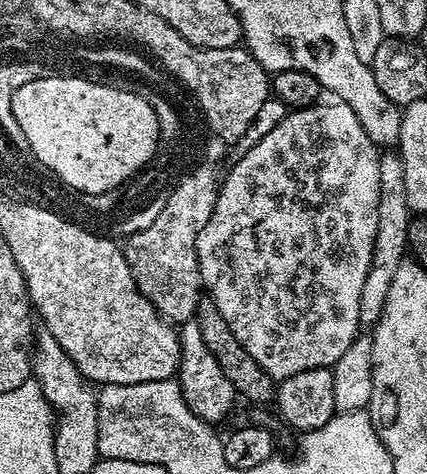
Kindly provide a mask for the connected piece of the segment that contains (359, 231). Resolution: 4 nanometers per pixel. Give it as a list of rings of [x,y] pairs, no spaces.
[[[330,100],[327,106],[322,105],[315,104],[313,106],[306,106],[302,110],[290,110],[284,116],[284,120],[280,120],[280,124],[276,124],[276,128],[272,128],[272,132],[268,132],[268,136],[264,140],[260,140],[260,144],[256,144],[256,148],[248,148],[248,152],[244,152],[244,156],[237,159],[234,167],[227,172],[226,178],[224,174],[224,177],[221,179],[218,188],[218,199],[212,208],[212,216],[208,216],[208,224],[204,224],[204,228],[200,228],[198,239],[196,240],[198,274],[202,277],[202,286],[205,293],[216,304],[220,316],[224,316],[224,320],[228,320],[228,328],[232,328],[232,336],[236,336],[236,340],[240,340],[244,352],[248,352],[248,356],[252,356],[252,360],[256,360],[256,364],[260,364],[260,368],[264,368],[264,372],[268,372],[268,376],[275,380],[283,380],[295,376],[296,373],[308,372],[310,369],[333,367],[334,362],[340,360],[340,356],[344,356],[344,352],[348,352],[348,348],[360,334],[358,324],[360,320],[360,292],[364,289],[364,280],[368,277],[368,268],[372,264],[372,248],[376,244],[376,212],[380,212],[379,147],[374,145],[374,141],[368,136],[368,132],[364,132],[360,120],[356,120],[356,112],[352,112],[352,108],[348,108],[348,104],[337,100]]]

